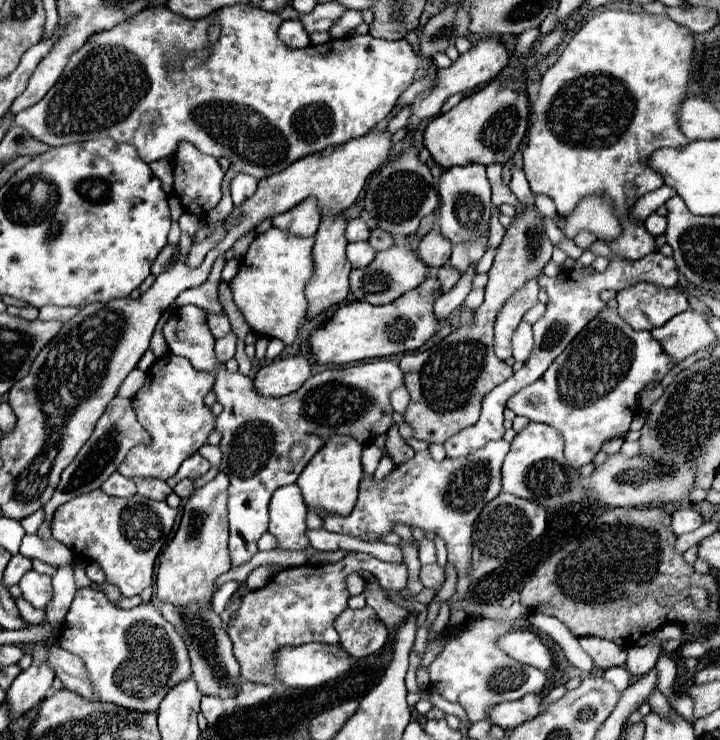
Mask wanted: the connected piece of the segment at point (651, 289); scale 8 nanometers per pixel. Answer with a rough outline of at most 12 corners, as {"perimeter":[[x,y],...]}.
{"perimeter":[[639,282],[617,292],[635,330],[659,328],[689,308],[677,288]]}

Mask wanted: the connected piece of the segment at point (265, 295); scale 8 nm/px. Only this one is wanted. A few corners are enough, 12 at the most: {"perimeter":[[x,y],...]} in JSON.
{"perimeter":[[271,226],[229,282],[259,336],[293,344],[313,236]]}

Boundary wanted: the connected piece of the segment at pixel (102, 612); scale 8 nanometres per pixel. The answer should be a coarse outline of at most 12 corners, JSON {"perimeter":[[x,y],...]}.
{"perimeter":[[77,590],[59,646],[99,700],[157,710],[191,676],[151,604]]}

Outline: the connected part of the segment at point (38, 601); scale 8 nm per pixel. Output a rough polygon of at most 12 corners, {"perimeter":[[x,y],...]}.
{"perimeter":[[29,570],[21,596],[33,608],[45,608],[53,590],[51,578]]}

